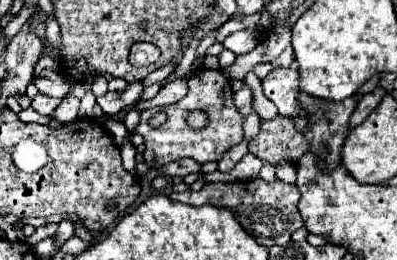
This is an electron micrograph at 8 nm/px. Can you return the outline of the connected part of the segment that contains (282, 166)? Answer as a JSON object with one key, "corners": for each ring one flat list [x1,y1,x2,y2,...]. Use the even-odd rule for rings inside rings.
{"corners":[[280,162,275,166,275,173,278,179,286,183,296,183,296,168,290,162]]}

